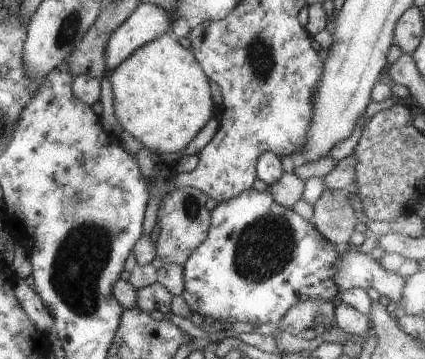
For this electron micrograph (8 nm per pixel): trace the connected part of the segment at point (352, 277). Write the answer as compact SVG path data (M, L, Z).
M340 251L337 273L333 275L338 289L363 288L372 290L390 301L399 301L405 277L385 271L377 259L361 252Z

